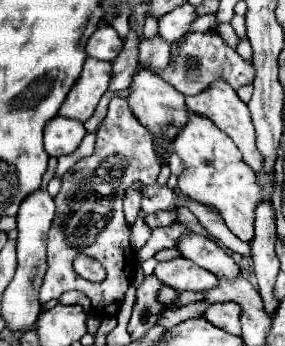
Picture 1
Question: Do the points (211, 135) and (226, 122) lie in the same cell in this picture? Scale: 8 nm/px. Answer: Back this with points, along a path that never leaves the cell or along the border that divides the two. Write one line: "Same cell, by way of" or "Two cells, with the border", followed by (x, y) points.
Two cells, with the border (188, 113), (208, 118), (221, 132), (229, 136), (241, 151), (245, 162), (257, 173)

